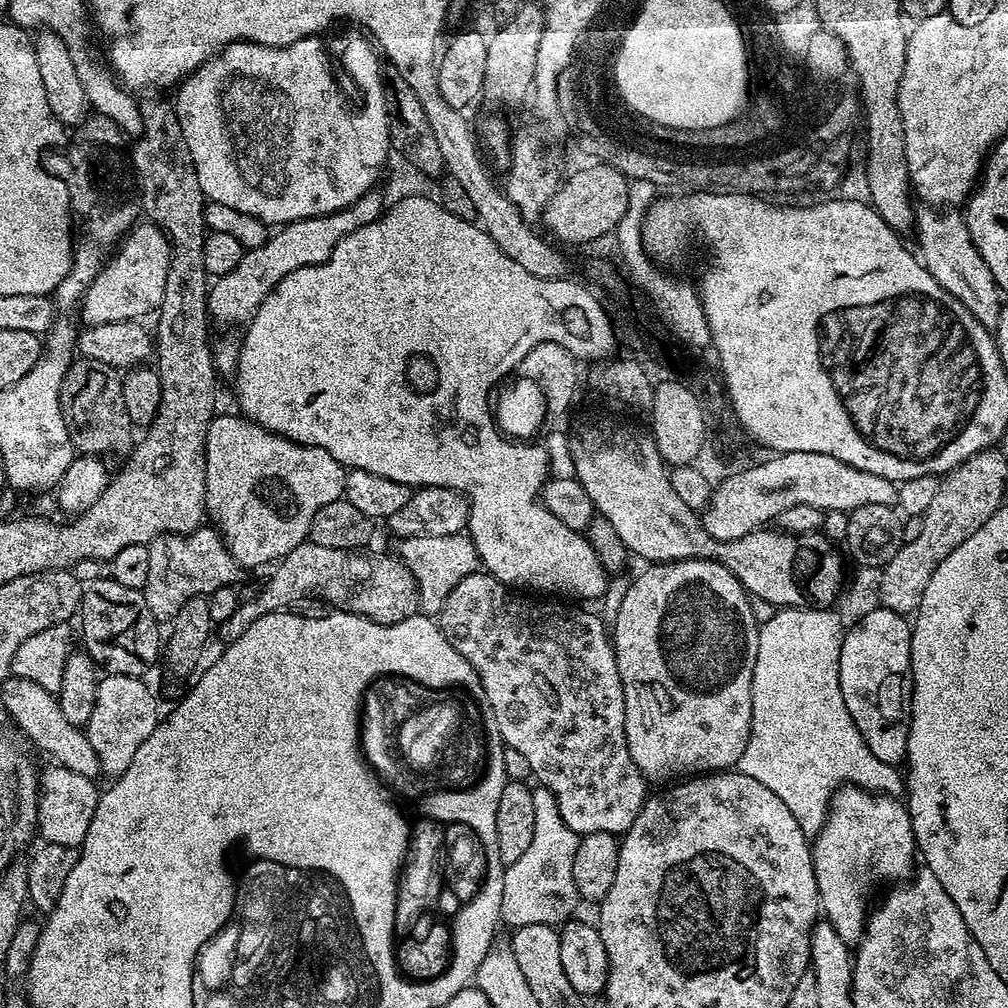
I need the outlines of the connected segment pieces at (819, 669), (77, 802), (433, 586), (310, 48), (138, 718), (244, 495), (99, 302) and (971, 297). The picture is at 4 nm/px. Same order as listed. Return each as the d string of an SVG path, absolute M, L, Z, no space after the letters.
M780 608L774 618L759 625L758 658L754 658L754 678L752 679L752 725L746 750L738 771L750 778L758 778L762 786L774 790L782 802L790 809L790 814L802 826L808 837L815 837L824 819L828 817L828 805L832 793L841 784L856 784L868 792L878 792L885 796L899 797L905 791L906 780L901 769L894 764L878 762L870 746L858 734L846 702L842 702L840 685L840 647L844 641L846 624L828 608Z
M52 764L43 769L40 775L40 792L37 819L37 833L45 843L64 845L67 848L79 847L85 840L90 820L97 802L100 801L100 788L89 776L66 770L63 765Z
M464 532L445 536L406 536L399 544L398 555L410 574L414 574L414 582L420 595L420 608L428 614L439 613L446 598L450 596L450 590L454 590L454 586L462 582L462 578L478 568L476 547L472 537Z
M319 35L307 36L291 44L275 48L252 44L249 40L235 40L227 44L221 52L204 61L202 66L193 70L185 80L181 80L175 89L174 107L178 114L178 122L182 126L182 138L186 138L186 146L192 155L194 170L198 174L198 186L202 186L205 197L214 203L230 206L243 214L253 215L267 226L283 226L296 220L308 219L311 216L329 215L340 208L350 207L356 199L360 199L374 186L374 180L366 172L365 157L360 157L361 141L352 133L353 117L344 105L344 96L332 77L332 68L328 65L328 56L324 53L324 44Z
M108 674L97 683L94 711L90 713L86 735L90 746L94 746L94 754L98 754L101 773L109 772L109 777L122 775L132 765L138 746L142 746L142 742L146 742L156 729L156 700L144 682L138 676Z
M217 415L210 422L210 426L206 430L206 490L204 491L204 507L206 509L207 519L214 525L216 531L224 537L224 544L227 546L228 551L232 553L232 557L236 560L237 565L239 565L241 569L260 568L263 564L269 563L268 565L271 565L273 562L283 560L286 554L290 554L290 550L294 550L299 544L309 539L308 531L314 519L314 514L317 514L322 506L326 506L328 503L332 503L343 497L344 474L346 469L344 465L339 464L333 456L326 454L326 450L322 450L318 446L299 444L293 440L287 440L285 436L268 432L263 426L255 424L254 421L245 418L243 415L235 415L236 416Z
M151 222L137 223L124 236L115 252L116 257L97 271L92 284L84 291L79 312L85 325L143 321L143 316L151 317L159 309L162 294L166 294L166 274L172 261L172 242L158 225Z
M921 207L916 213L915 236L916 244L920 247L919 259L934 282L938 282L946 294L954 297L961 308L968 310L979 324L995 325L1002 307L1002 293L994 282L994 274L990 274L990 266L986 266L982 254L978 254L978 248L970 238L970 230L963 215L956 210Z

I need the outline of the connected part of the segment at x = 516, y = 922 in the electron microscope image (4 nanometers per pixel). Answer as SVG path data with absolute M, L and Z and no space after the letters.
M532 788L534 798L534 838L530 847L522 853L518 862L507 865L502 882L502 906L500 918L505 925L518 929L524 924L542 923L555 925L573 915L578 905L574 886L574 854L580 845L580 837L566 822L558 810L558 802L548 788Z

